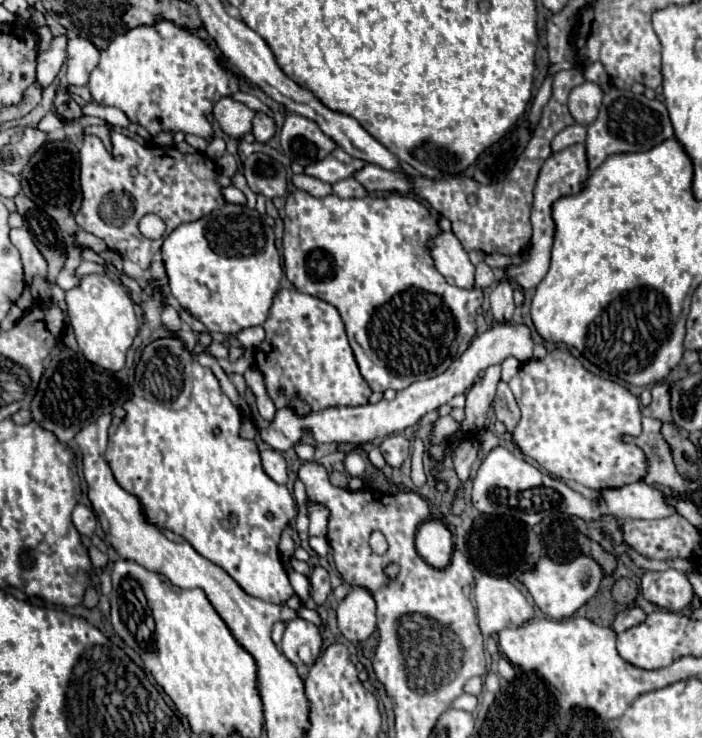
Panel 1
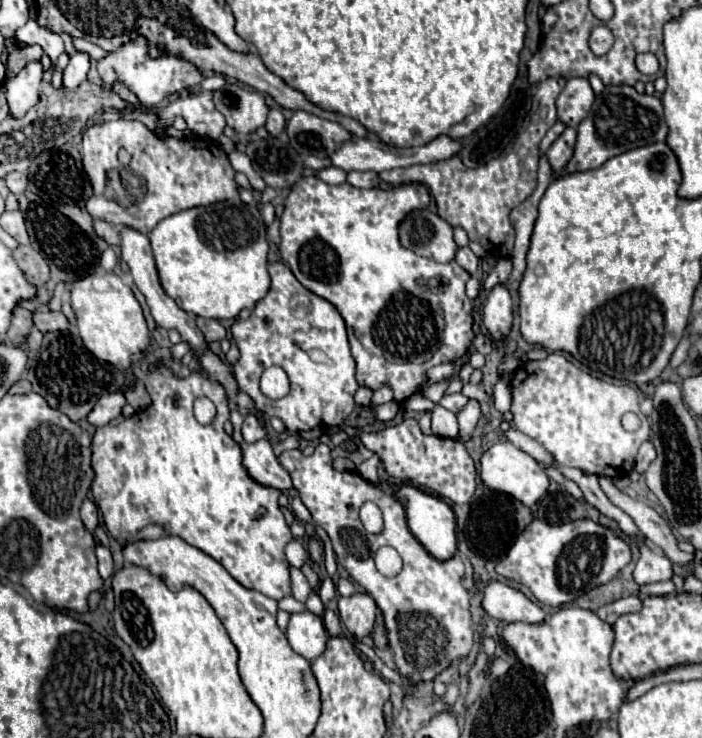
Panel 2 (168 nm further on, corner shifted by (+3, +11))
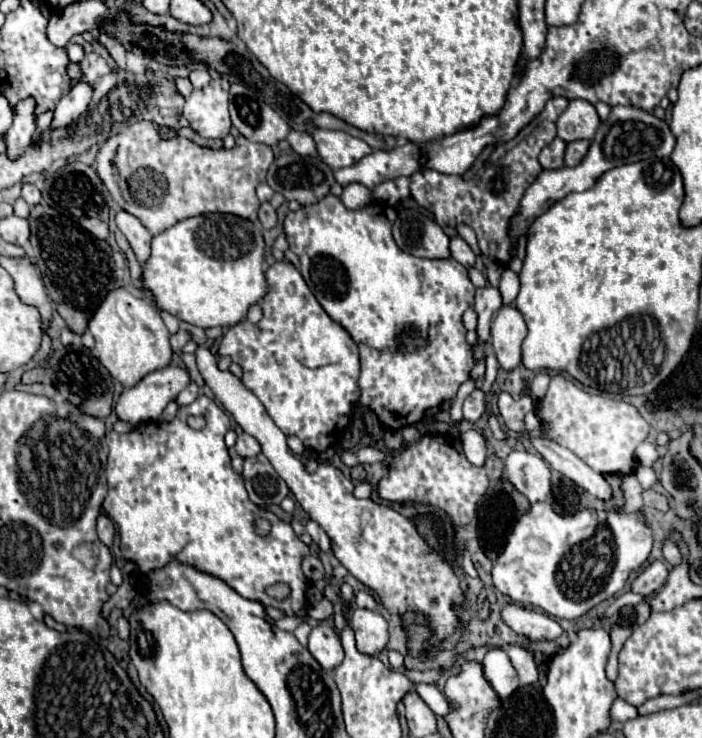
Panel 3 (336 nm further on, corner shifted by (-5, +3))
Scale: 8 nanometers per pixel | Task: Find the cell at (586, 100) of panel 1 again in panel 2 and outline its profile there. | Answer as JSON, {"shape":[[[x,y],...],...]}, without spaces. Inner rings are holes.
{"shape":[[[587,78],[567,80],[563,92],[557,98],[557,118],[571,128],[577,128],[579,122],[589,114],[589,108],[595,100],[595,94]]]}

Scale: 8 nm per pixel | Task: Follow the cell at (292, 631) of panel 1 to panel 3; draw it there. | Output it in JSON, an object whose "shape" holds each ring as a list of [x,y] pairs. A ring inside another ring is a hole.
{"shape":[[[319,624],[309,634],[309,652],[323,666],[323,670],[333,670],[343,660],[343,648],[339,634],[329,624]]]}

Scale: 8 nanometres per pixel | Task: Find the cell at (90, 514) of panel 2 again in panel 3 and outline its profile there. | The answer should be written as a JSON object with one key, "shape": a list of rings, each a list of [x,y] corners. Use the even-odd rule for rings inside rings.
{"shape":[[[101,514],[101,516],[97,518],[97,534],[99,534],[99,540],[101,540],[105,546],[111,546],[111,544],[113,544],[115,526],[113,526],[113,522],[111,522],[105,514]]]}

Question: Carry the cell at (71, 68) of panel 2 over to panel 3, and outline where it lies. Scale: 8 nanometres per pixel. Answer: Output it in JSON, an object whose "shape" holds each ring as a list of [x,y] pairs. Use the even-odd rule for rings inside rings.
{"shape":[[[79,80],[71,86],[71,90],[67,94],[61,96],[61,100],[55,106],[55,120],[53,120],[53,128],[57,126],[67,126],[73,120],[77,120],[89,106],[93,96],[93,88],[89,82]]]}

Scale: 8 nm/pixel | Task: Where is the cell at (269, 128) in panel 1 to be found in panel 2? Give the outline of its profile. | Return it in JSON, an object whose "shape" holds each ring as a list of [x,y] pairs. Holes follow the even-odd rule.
{"shape":[[[271,110],[265,128],[269,130],[271,136],[279,136],[285,130],[285,118],[283,118],[283,114],[279,110]]]}

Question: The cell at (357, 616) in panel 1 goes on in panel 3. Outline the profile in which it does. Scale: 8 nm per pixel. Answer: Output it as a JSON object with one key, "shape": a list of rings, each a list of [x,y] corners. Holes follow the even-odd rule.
{"shape":[[[355,608],[353,616],[351,616],[351,626],[355,630],[359,652],[377,656],[385,648],[385,644],[389,640],[387,620],[379,612]]]}

